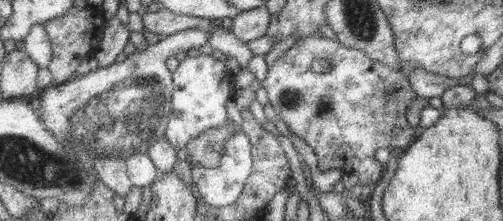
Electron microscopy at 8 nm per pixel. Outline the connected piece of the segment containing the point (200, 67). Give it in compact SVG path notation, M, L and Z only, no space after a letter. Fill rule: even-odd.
M202 52L189 53L181 60L173 76L176 77L176 87L173 91L173 112L170 112L170 123L165 133L166 139L178 150L186 148L186 144L203 134L210 128L225 125L227 118L227 100L235 94L234 74L229 74L225 63L212 54Z

